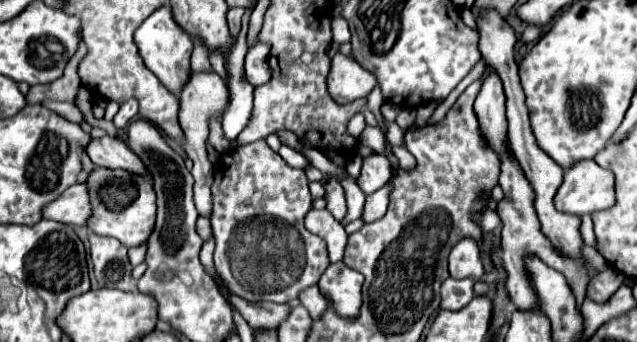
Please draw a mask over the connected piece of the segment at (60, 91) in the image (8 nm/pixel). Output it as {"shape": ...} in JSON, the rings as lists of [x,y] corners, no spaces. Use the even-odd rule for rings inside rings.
{"shape":[[[79,44],[79,50],[77,54],[69,60],[67,68],[65,68],[65,74],[59,78],[59,80],[53,80],[51,84],[37,84],[37,86],[31,86],[29,94],[27,94],[27,102],[31,104],[41,104],[43,100],[61,100],[61,102],[75,102],[75,96],[77,96],[77,88],[81,84],[79,80],[79,74],[77,74],[77,66],[79,66],[79,60],[87,54],[87,46]]]}

